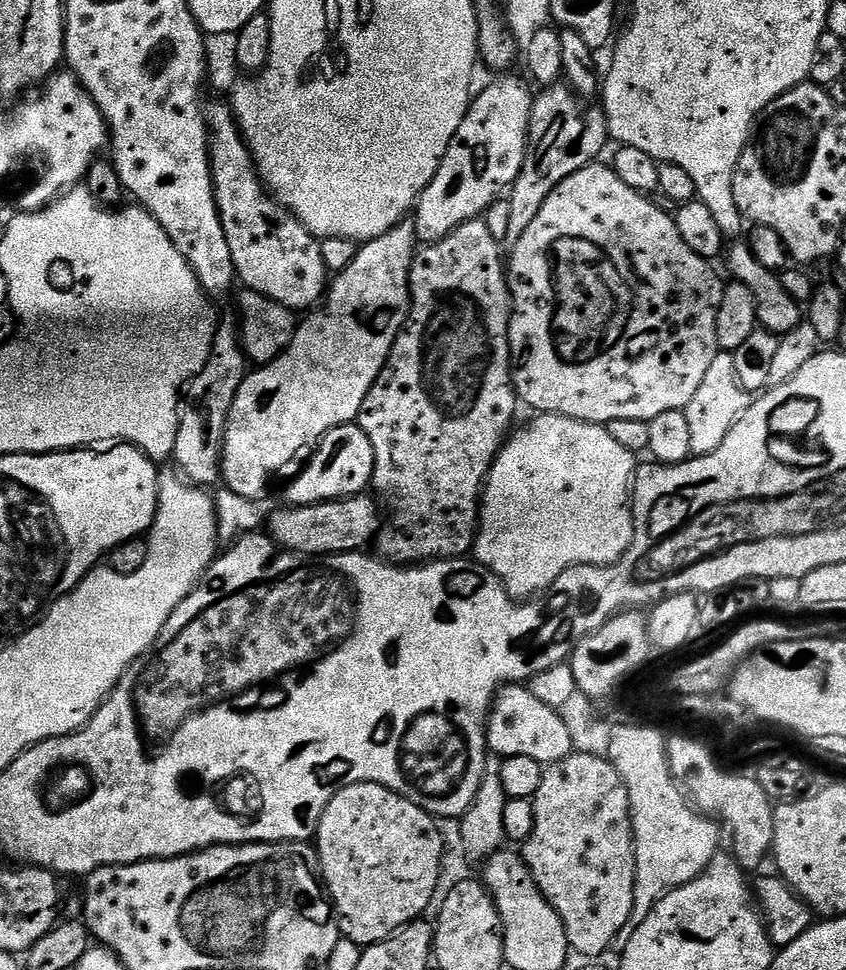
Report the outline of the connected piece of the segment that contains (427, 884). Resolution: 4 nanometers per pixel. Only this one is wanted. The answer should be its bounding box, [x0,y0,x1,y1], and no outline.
[314,784,444,946]

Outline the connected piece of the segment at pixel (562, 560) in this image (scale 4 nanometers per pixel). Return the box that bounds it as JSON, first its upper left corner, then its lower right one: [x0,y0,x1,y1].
[474,414,638,598]

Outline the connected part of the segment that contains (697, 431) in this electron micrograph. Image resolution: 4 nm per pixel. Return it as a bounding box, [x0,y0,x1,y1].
[684,351,752,456]

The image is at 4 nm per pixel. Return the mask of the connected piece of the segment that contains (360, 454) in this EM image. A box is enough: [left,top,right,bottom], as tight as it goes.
[288,423,374,506]

